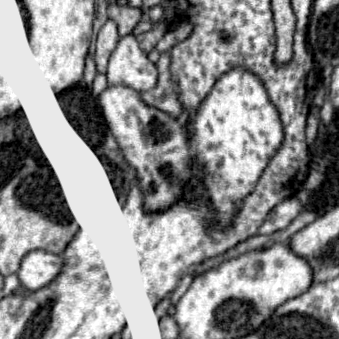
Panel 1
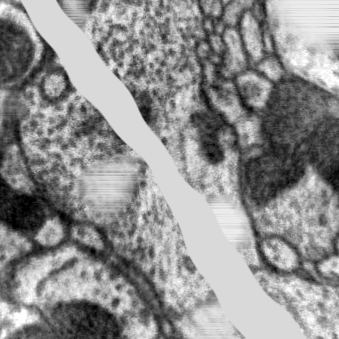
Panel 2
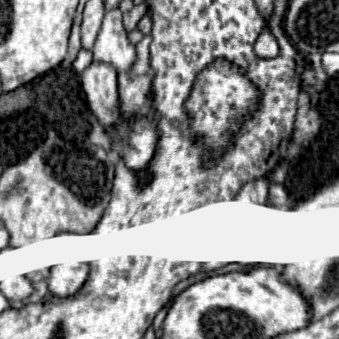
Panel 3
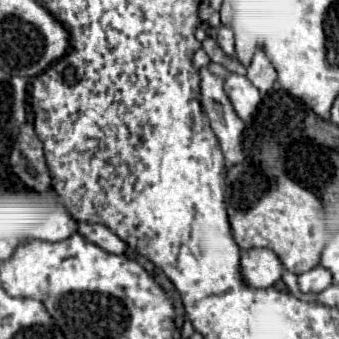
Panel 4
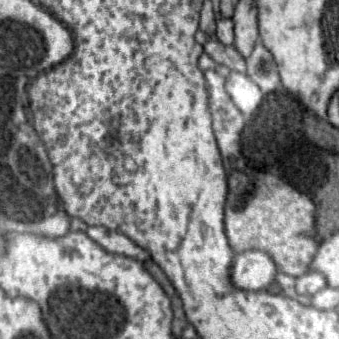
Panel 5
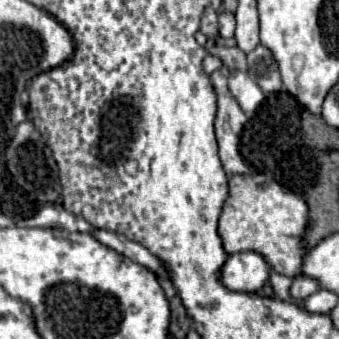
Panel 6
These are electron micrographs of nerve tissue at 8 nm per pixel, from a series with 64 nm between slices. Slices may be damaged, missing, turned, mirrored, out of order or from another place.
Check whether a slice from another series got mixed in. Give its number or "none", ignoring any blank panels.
none

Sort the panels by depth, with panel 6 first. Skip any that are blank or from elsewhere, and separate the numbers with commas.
6, 5, 4, 2, 3, 1

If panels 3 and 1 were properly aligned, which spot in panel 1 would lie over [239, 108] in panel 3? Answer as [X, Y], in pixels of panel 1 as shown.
[253, 136]

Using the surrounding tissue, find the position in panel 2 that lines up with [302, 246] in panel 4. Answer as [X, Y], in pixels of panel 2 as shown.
[311, 239]

